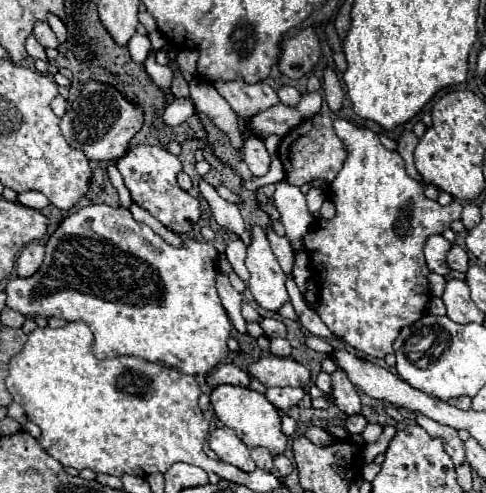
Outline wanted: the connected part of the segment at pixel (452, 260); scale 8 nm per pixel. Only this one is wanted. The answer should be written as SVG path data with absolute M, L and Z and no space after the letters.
M452 246L446 254L446 262L450 266L450 270L458 270L458 272L466 272L468 268L468 254L464 248L460 246Z

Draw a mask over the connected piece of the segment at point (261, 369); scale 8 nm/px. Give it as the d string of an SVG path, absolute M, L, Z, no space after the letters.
M266 356L250 364L248 372L264 386L306 386L310 382L310 370L292 358Z

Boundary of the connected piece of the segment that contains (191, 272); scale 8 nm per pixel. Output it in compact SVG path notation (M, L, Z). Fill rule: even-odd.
M92 204L92 206L84 206L80 208L78 212L66 216L56 232L48 238L46 242L46 258L40 266L40 270L30 276L30 278L12 278L6 286L6 294L8 294L8 300L6 300L6 306L22 312L24 316L30 316L30 314L40 314L44 318L50 318L50 316L58 316L58 318L64 318L64 320L82 320L90 326L90 330L94 332L96 336L96 358L114 358L114 356L140 356L140 358L146 358L150 362L160 362L160 364L166 364L166 366L172 366L176 368L178 372L182 374L208 374L212 372L222 360L228 358L230 350L226 346L226 340L230 338L230 330L232 330L232 324L226 316L226 310L222 308L220 304L220 298L218 298L218 292L216 292L216 260L218 252L212 244L202 244L202 242L196 242L192 238L186 238L186 246L184 248L174 248L170 244L166 244L158 234L152 232L152 228L148 228L146 224L142 222L136 222L132 218L132 214L118 206L118 208L112 208L112 206L106 206L106 204Z

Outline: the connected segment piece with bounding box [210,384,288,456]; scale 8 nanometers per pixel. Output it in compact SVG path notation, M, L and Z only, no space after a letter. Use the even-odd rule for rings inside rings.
M220 384L212 390L210 394L214 412L218 416L218 420L236 430L240 440L248 446L248 448L256 448L256 446L264 446L272 452L272 456L282 454L286 448L286 436L280 430L280 416L276 412L276 408L266 400L264 394L254 392L250 388L242 388L242 386L232 386L232 384Z

